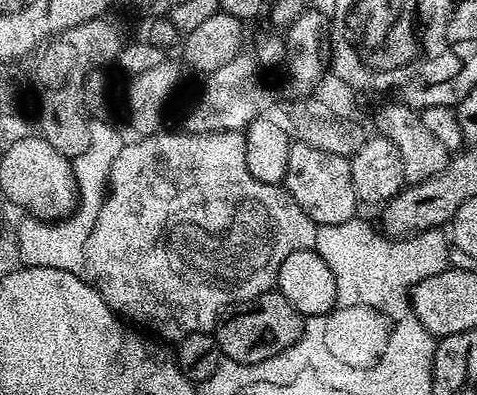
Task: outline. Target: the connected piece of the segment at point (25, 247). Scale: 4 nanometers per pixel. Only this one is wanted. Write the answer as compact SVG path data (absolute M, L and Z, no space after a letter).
M103 119L90 122L89 147L73 161L75 170L75 187L77 204L68 217L58 221L41 221L38 217L27 215L18 228L17 248L19 260L24 266L53 267L57 271L69 271L80 275L87 273L85 259L85 243L89 239L89 231L93 231L93 223L97 219L97 211L103 206L103 198L109 188L113 159L121 155L125 138Z

